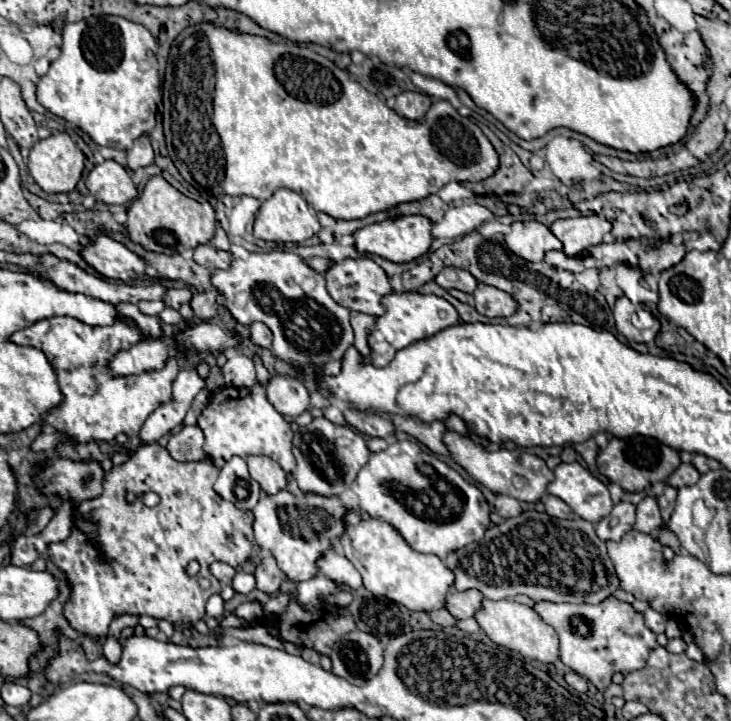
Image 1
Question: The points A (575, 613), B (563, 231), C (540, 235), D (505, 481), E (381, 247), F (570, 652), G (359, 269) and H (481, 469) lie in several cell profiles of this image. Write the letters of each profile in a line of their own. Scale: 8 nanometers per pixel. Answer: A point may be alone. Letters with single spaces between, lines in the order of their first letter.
A F
B
C
D H
E
G

